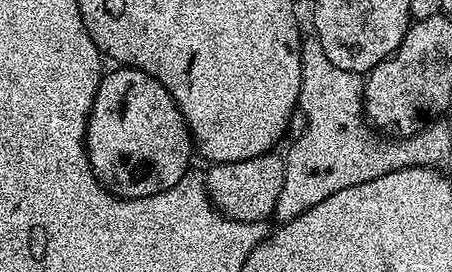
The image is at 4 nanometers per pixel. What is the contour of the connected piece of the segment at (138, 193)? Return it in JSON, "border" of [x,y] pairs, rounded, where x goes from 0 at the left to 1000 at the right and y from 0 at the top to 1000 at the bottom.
{"border":[[[254,246],[219,301],[192,430],[192,581],[210,651],[257,724],[336,724],[374,702],[425,618],[427,522],[392,379],[321,261]]]}

